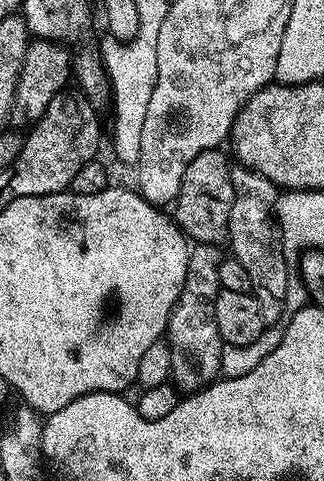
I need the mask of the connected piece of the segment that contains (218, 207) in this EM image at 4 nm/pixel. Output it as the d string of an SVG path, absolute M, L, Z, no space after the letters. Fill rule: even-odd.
M212 148L203 150L203 154L191 158L191 166L187 166L187 174L183 174L183 182L179 186L179 194L171 216L177 227L193 244L221 246L229 239L229 215L235 190L231 186L229 173L231 160L223 153L221 148Z

